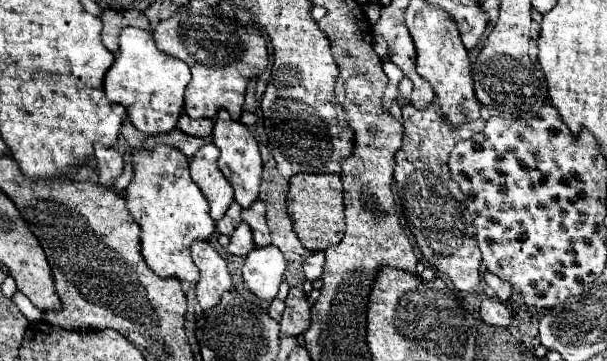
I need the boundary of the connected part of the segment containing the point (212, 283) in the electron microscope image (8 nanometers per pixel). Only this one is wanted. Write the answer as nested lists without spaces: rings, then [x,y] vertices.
[[[197,239],[191,247],[191,255],[195,265],[199,267],[199,281],[195,285],[195,293],[199,305],[209,309],[219,303],[221,295],[231,289],[231,275],[227,273],[225,259],[209,245],[209,241]]]

